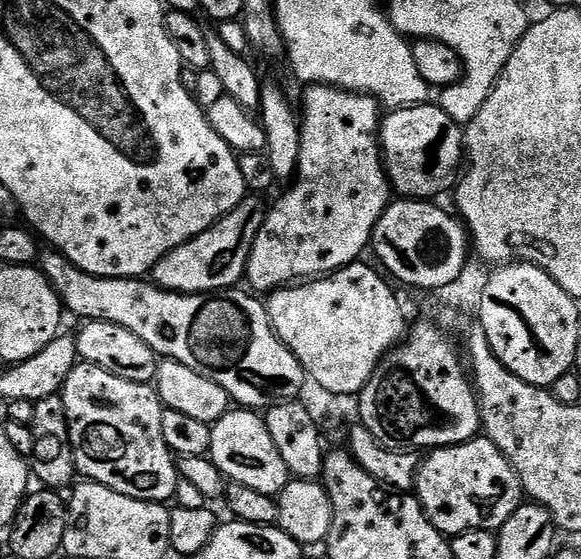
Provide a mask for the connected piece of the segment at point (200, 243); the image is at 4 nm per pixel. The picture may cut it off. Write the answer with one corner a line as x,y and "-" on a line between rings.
245,197
210,230
203,231
189,243
159,259
150,272
151,282
165,291
181,291
183,295
206,295
210,291
235,288
239,284
236,282
245,278
250,249
254,245
254,237
258,237
258,229
262,229
266,214
265,204
260,204
256,199
259,198

